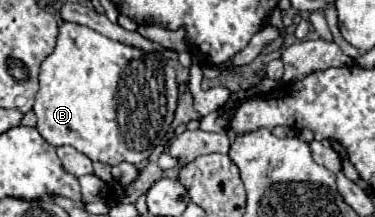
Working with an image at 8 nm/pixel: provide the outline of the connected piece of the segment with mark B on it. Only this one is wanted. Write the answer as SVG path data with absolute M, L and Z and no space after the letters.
M62 23L56 49L40 67L40 89L36 93L32 109L38 117L36 129L50 145L72 145L76 151L84 153L92 161L114 167L122 161L144 163L150 157L174 119L176 101L178 85L174 69L166 71L166 75L164 71L158 71L156 79L154 71L150 73L148 63L138 61L138 51L134 47L112 41L84 25Z

